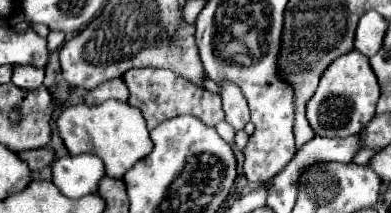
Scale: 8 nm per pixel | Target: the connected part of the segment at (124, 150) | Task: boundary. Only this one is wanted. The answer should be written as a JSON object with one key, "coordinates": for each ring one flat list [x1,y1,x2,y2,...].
{"coordinates":[[107,100,99,106,67,106,57,118,57,128,69,154,97,154,105,162,109,178,123,178,135,162,153,150,143,114,137,108,117,100]]}

